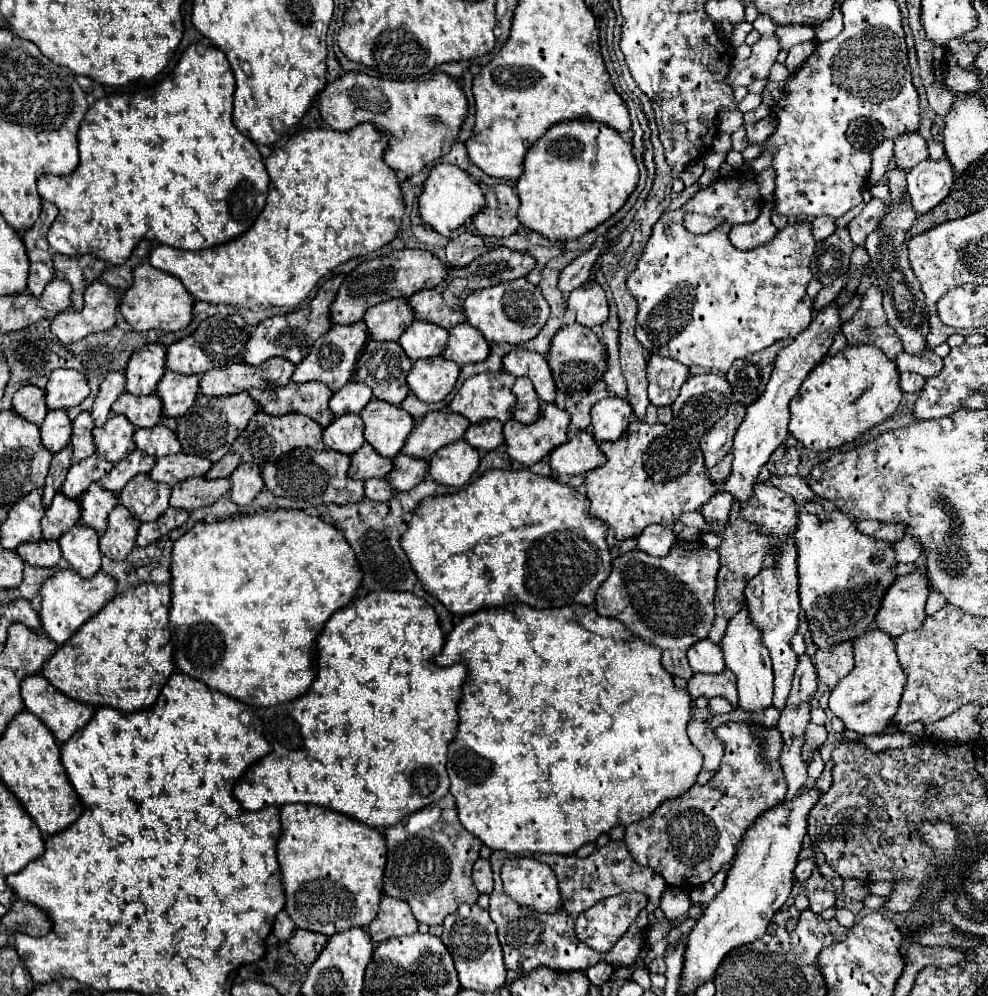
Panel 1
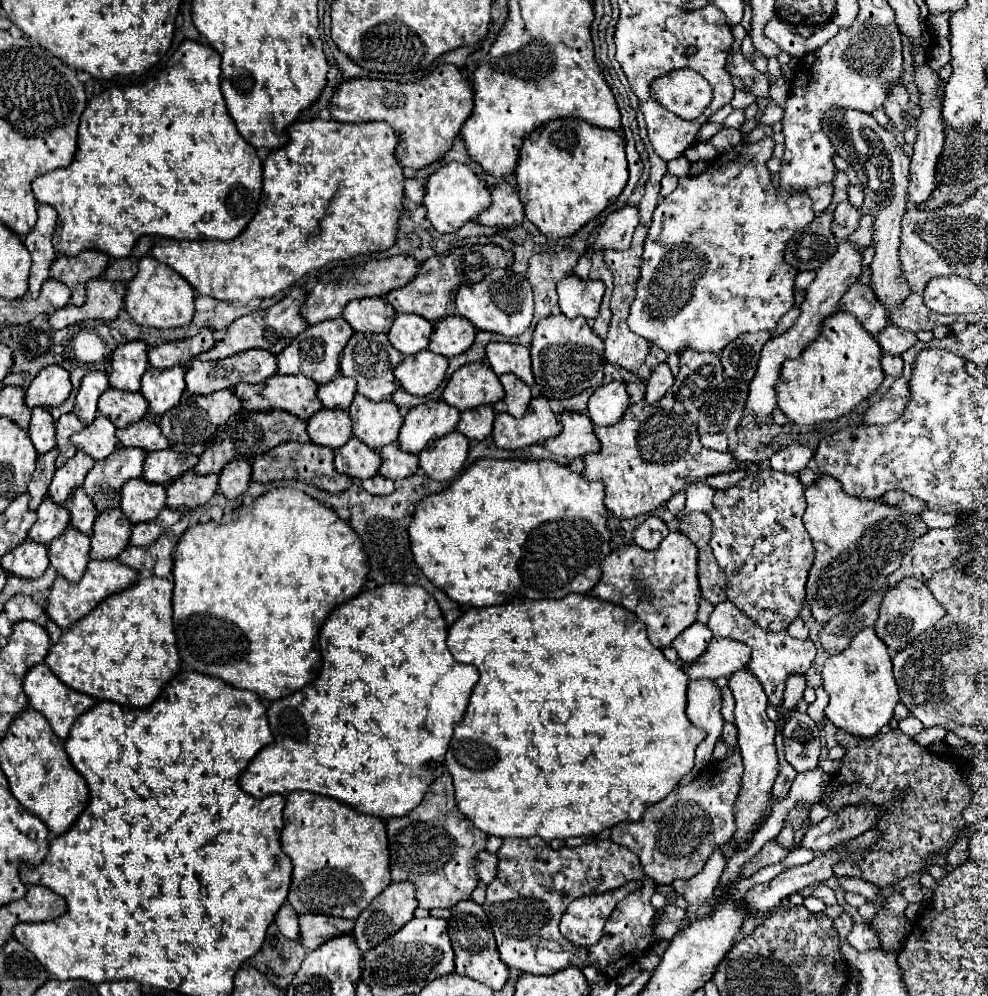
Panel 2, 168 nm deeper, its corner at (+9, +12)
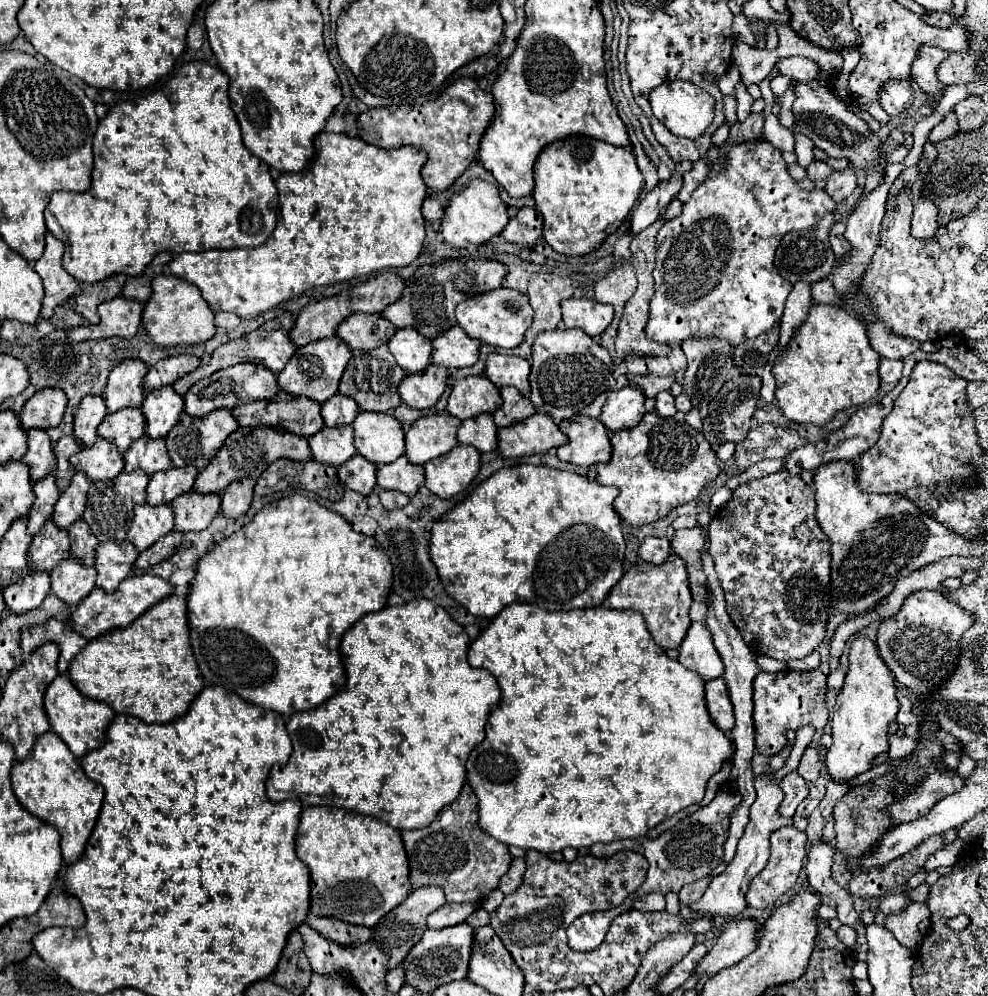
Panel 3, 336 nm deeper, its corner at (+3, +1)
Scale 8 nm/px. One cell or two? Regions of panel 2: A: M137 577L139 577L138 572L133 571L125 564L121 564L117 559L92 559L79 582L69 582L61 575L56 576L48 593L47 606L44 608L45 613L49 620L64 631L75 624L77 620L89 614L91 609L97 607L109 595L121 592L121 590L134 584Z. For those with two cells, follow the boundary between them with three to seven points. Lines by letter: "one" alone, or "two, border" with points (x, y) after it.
A: one

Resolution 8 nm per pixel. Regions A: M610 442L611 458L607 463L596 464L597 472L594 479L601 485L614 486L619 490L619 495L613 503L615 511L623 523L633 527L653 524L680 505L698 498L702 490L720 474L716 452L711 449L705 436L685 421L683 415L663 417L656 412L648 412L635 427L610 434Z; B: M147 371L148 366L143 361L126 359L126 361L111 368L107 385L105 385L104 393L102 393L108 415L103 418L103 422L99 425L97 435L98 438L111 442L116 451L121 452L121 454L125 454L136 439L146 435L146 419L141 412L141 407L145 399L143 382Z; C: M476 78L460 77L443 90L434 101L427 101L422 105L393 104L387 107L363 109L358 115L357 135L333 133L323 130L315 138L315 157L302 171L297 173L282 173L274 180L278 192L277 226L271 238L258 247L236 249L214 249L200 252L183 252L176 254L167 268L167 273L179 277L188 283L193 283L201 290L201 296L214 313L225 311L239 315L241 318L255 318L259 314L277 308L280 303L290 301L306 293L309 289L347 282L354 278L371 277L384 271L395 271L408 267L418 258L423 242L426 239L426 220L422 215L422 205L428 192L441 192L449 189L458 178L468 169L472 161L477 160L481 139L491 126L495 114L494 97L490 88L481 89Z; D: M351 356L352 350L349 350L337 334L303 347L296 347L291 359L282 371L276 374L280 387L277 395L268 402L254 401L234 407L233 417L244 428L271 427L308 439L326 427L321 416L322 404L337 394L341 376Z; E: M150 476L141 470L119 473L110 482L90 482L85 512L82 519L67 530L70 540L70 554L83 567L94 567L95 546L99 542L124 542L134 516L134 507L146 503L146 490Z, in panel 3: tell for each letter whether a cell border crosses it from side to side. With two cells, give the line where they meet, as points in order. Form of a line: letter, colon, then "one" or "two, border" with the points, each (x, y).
A: one
B: two, border (140, 408), (129, 406), (108, 413)
C: two, border (357, 135), (388, 150), (404, 145), (423, 149), (427, 158), (420, 175), (429, 190)
D: two, border (279, 390), (315, 400), (321, 404)
E: two, border (82, 519), (90, 532), (100, 541)

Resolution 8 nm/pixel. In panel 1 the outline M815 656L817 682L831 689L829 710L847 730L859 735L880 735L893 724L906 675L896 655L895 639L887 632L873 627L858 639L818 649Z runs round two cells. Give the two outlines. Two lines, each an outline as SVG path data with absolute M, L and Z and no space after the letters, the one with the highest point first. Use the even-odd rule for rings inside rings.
M877 628L866 630L853 641L854 668L829 692L829 710L847 730L859 735L880 735L893 724L906 675L896 655L895 639Z
M846 640L840 644L834 644L830 648L818 649L813 659L817 682L822 682L831 689L847 676L854 668L854 640Z

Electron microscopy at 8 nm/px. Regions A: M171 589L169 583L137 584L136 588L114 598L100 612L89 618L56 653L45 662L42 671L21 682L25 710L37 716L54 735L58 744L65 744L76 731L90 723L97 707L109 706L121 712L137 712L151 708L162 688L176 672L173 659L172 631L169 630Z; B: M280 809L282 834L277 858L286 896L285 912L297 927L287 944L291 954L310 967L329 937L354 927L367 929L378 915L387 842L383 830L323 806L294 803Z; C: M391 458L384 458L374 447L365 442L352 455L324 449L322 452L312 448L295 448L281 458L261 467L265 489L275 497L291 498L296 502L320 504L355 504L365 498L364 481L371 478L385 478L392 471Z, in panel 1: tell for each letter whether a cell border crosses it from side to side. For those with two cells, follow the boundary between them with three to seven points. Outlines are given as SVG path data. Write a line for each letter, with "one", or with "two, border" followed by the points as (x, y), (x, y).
A: two, border (40, 673), (66, 695), (85, 703), (92, 703), (96, 707)
B: two, border (297, 928), (309, 929), (329, 936)
C: two, border (349, 455), (350, 464), (346, 473), (352, 478), (363, 481)

